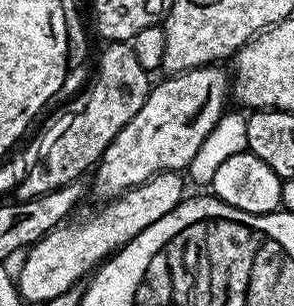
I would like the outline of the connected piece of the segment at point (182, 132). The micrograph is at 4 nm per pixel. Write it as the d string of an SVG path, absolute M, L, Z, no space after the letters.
M219 64L209 66L198 66L196 70L190 70L184 74L172 74L164 77L164 82L156 81L151 90L147 93L145 104L141 104L141 112L113 136L109 148L99 157L97 165L94 167L95 174L95 194L99 200L110 200L118 198L120 194L133 187L148 182L153 176L164 172L183 172L197 156L197 148L205 144L205 136L213 132L217 120L228 109L227 98L229 102L229 74L223 71L224 67Z

